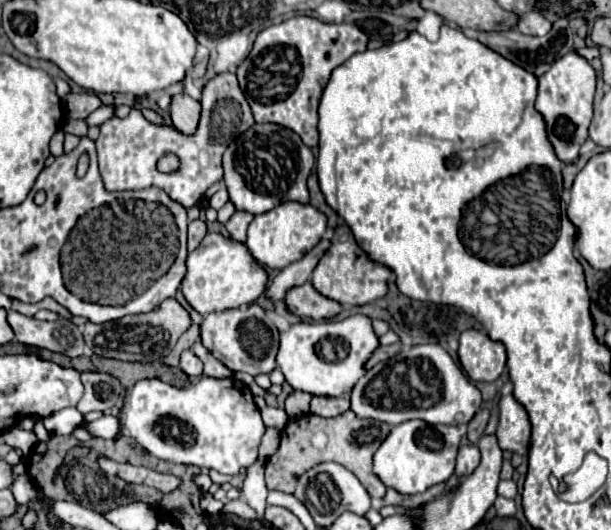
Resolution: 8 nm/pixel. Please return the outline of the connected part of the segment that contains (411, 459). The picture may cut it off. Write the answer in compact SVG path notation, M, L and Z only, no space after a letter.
M405 421L401 425L395 425L389 433L389 437L381 443L377 453L373 455L373 473L391 489L403 495L423 493L433 485L439 485L447 481L455 471L455 455L459 449L459 431L453 425L429 425L425 421Z

